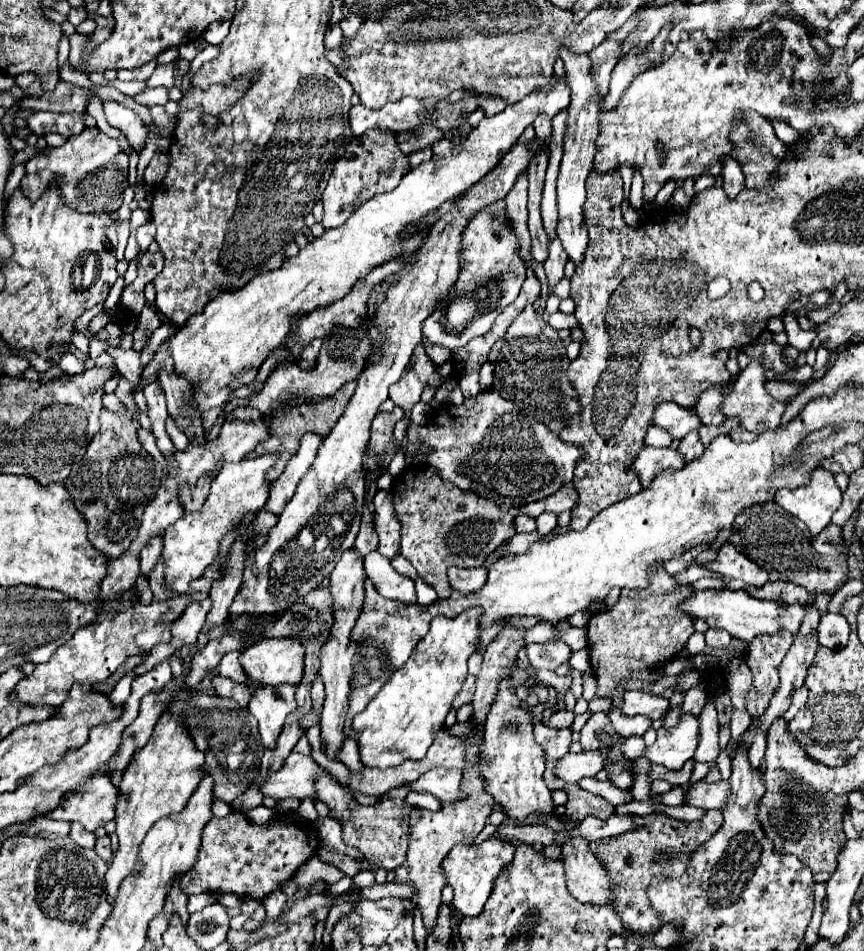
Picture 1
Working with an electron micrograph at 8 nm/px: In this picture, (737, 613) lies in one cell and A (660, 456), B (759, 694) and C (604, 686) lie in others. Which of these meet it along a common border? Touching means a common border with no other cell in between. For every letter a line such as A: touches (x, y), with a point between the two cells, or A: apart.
A: apart
B: touches (770, 634)
C: touches (682, 610)

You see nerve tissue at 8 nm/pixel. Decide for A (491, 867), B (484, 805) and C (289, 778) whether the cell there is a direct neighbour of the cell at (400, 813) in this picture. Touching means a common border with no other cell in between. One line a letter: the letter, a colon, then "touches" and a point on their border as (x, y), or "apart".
A: apart
B: touches (408, 840)
C: touches (315, 783)

